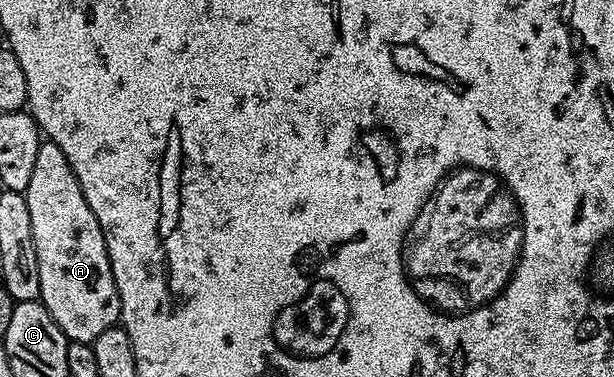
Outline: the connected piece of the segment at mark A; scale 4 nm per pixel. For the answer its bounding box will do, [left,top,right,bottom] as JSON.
[24,142,120,344]

